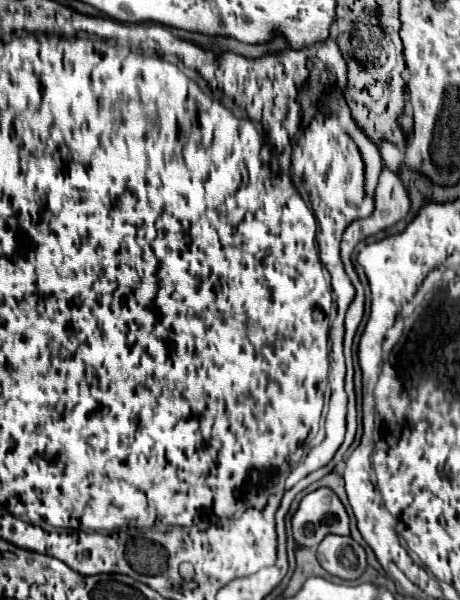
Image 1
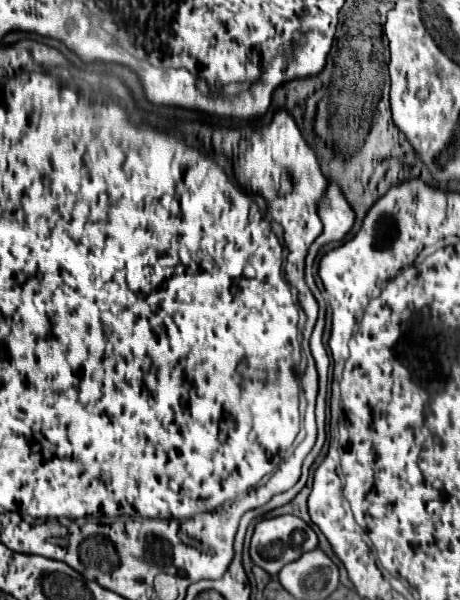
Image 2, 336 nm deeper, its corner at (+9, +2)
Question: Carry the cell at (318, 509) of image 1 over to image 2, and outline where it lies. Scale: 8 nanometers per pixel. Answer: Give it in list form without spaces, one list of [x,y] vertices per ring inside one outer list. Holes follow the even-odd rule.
[[[281,515],[257,523],[251,539],[251,559],[255,565],[263,567],[269,575],[277,575],[283,569],[283,565],[299,559],[305,551],[313,551],[317,545],[319,545],[317,533],[309,523],[295,515]]]

